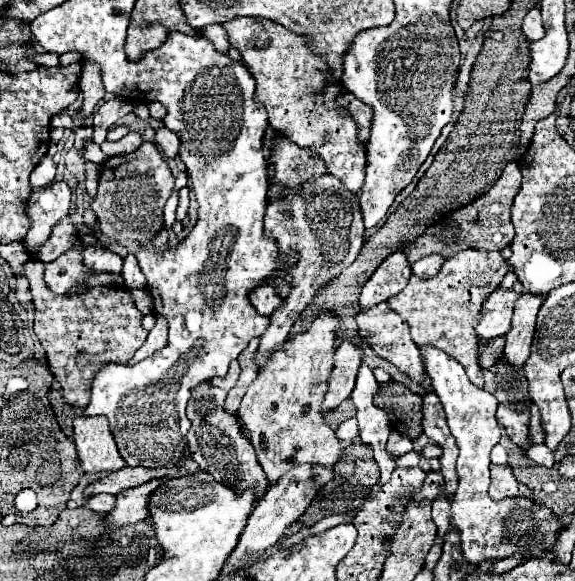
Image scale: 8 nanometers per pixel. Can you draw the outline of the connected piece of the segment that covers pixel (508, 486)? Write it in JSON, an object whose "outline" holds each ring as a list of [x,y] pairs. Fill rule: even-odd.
{"outline":[[[490,466],[490,474],[492,474],[492,484],[490,484],[490,498],[492,500],[502,500],[506,496],[526,496],[532,498],[532,492],[528,486],[520,484],[510,466]]]}

